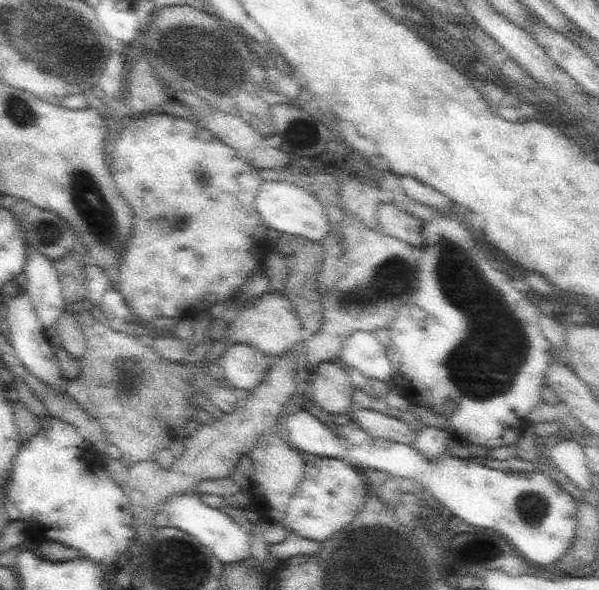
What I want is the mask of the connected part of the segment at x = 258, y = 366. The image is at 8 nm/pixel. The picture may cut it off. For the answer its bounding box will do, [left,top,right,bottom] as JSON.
[219,343,275,391]

